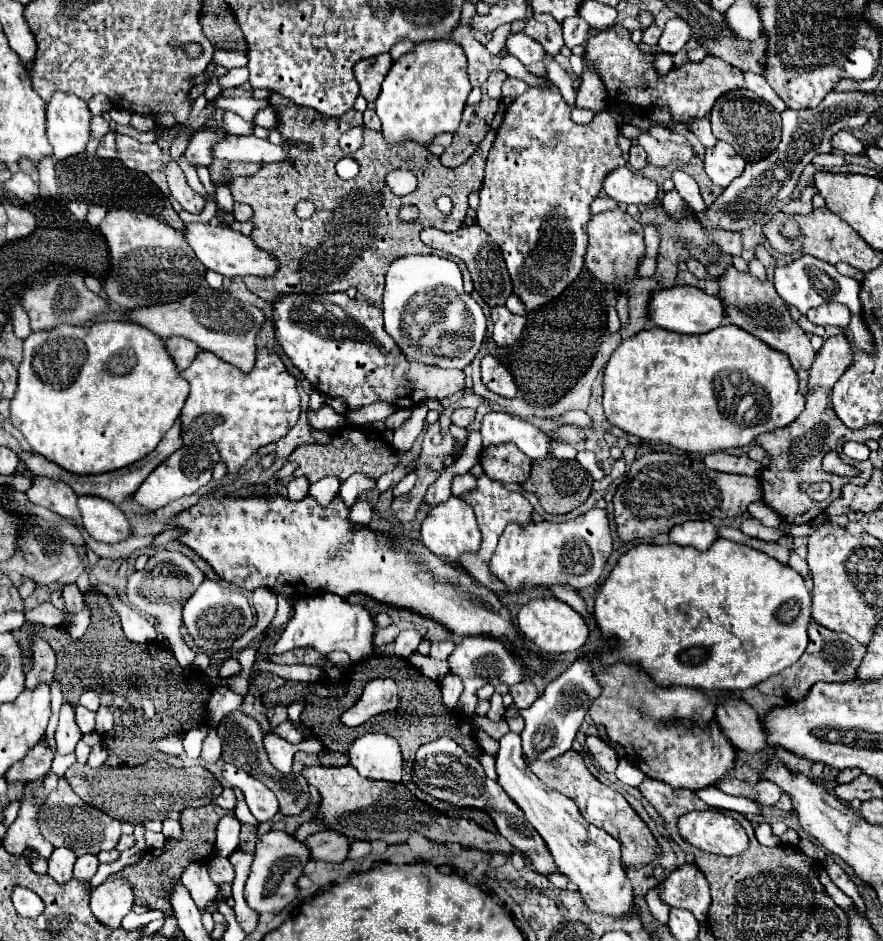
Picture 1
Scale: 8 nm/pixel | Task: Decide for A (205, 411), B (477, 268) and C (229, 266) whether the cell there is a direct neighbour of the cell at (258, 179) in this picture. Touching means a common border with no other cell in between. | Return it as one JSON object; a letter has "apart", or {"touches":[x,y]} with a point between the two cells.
{"A":"apart","B":{"touches":[439,229]},"C":{"touches":[271,253]}}

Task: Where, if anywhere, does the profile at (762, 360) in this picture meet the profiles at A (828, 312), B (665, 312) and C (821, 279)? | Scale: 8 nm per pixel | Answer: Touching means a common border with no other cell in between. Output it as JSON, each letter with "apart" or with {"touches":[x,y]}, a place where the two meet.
{"A":"apart","B":{"touches":[684,333]},"C":"apart"}

